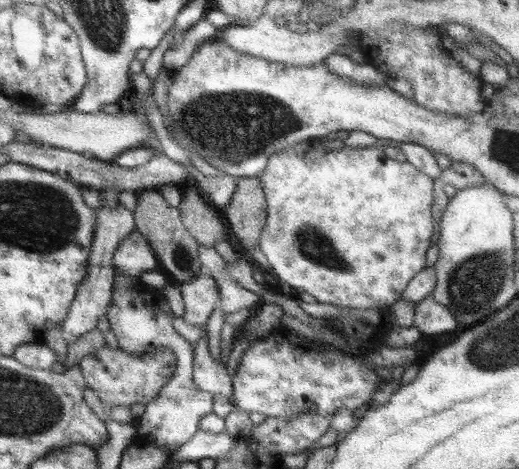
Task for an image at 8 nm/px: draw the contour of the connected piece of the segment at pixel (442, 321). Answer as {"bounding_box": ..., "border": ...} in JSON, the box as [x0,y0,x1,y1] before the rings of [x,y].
{"bounding_box":[415,294,458,335],"border":[[[432,294],[415,305],[415,323],[422,335],[440,335],[454,332],[458,328],[457,318],[440,302],[434,300]]]}

